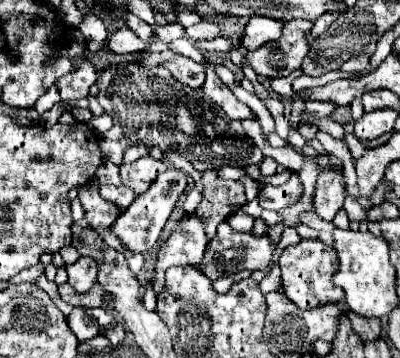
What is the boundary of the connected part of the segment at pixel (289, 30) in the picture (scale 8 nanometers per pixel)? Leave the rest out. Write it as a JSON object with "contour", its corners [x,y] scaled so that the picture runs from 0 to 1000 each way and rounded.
{"contour":[[[725,56],[705,78],[705,101],[690,117],[665,117],[655,134],[620,145],[605,162],[605,184],[630,184],[640,207],[665,218],[705,218],[750,190],[770,151],[765,89],[780,84],[770,56]]]}

